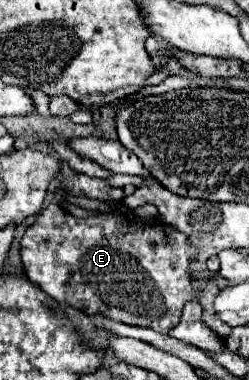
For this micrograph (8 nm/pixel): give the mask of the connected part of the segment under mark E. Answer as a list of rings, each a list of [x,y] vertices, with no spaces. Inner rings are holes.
[[[58,204],[48,206],[20,242],[22,266],[28,280],[72,308],[84,306],[88,314],[108,314],[114,322],[152,328],[160,334],[168,334],[180,322],[184,304],[196,296],[204,306],[204,322],[218,336],[226,338],[232,328],[212,312],[214,298],[220,292],[214,280],[208,280],[204,292],[194,292],[192,288],[190,260],[198,254],[196,246],[182,232],[162,222],[154,222],[148,230],[120,234],[118,228],[122,222],[126,222],[126,216],[118,212],[96,218],[74,218],[60,210]],[[92,226],[100,226],[100,230],[92,230]],[[146,274],[152,280],[146,280]]]

